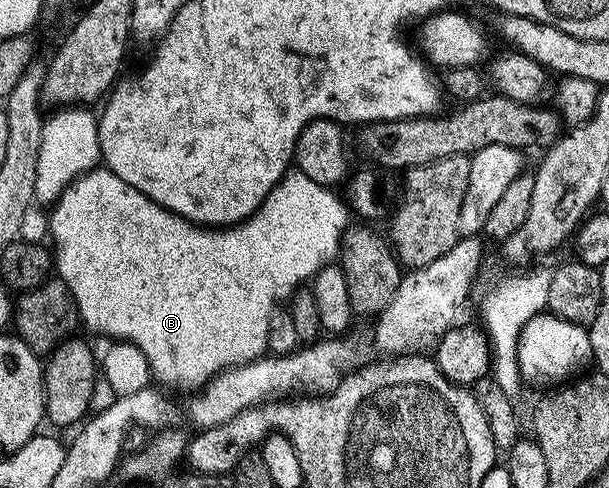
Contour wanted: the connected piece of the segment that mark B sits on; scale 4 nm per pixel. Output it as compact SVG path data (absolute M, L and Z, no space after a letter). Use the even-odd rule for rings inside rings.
M98 169L98 170L96 170L96 171L91 171L91 172L89 172L89 174L87 174L87 175L84 175L84 176L83 176L83 178L81 178L81 179L79 179L79 180L77 180L77 182L76 182L76 183L72 183L72 184L71 184L71 186L70 186L70 187L68 187L68 188L67 188L67 190L66 190L66 191L64 191L64 192L63 192L63 194L61 194L61 198L60 198L60 199L58 199L58 200L57 200L57 202L56 202L56 204L55 204L55 206L54 206L54 207L53 207L53 208L52 208L52 211L51 211L51 239L52 239L52 242L54 242L54 241L55 241L55 242L57 242L57 251L58 251L58 252L57 252L57 251L56 251L56 254L57 254L57 255L58 255L58 256L59 256L59 271L60 271L60 267L61 267L61 272L59 272L59 275L60 275L60 278L61 278L61 279L62 279L62 280L63 280L63 281L64 281L64 282L65 282L65 283L66 283L66 285L68 285L68 287L69 287L69 294L70 294L70 295L72 295L72 297L73 297L73 302L74 302L74 304L75 304L75 311L76 311L76 314L77 314L77 315L78 315L78 316L79 316L79 319L80 319L80 322L81 322L81 323L82 323L82 324L84 324L84 323L86 323L86 325L87 325L87 326L89 326L89 327L90 327L90 329L91 329L91 330L93 330L93 331L98 331L98 333L99 333L99 334L101 334L101 335L110 335L110 337L111 337L111 338L113 338L113 341L120 341L120 342L123 342L123 343L131 343L131 344L133 344L133 346L134 346L134 347L137 347L137 348L138 348L138 349L140 349L140 351L141 351L141 353L142 353L142 355L144 355L144 357L145 357L145 362L146 362L146 364L147 364L147 366L148 366L148 368L149 368L149 370L150 370L150 372L151 372L151 375L152 375L152 378L153 378L153 379L154 379L154 380L156 380L156 379L162 379L162 381L163 381L163 382L165 382L165 383L189 383L189 382L191 382L191 381L192 381L192 379L203 379L203 378L204 378L204 379L203 379L203 380L206 380L206 379L207 379L207 378L208 378L208 377L211 377L211 376L214 376L214 375L215 375L215 374L216 374L216 373L219 373L219 372L222 372L222 371L223 371L223 370L224 370L224 369L226 369L226 368L234 368L234 367L235 367L235 366L236 366L236 365L242 365L242 364L248 364L248 363L256 363L256 362L257 362L257 361L258 361L258 360L259 360L259 359L261 359L261 358L262 358L262 356L264 356L264 355L265 355L265 354L266 354L266 352L268 352L268 351L269 351L269 326L270 326L270 325L271 325L271 321L272 321L272 320L273 320L273 316L274 316L274 314L275 314L275 312L276 312L276 311L277 311L277 310L278 310L278 307L279 307L279 305L281 305L281 304L277 304L277 303L281 303L281 302L283 302L283 301L284 301L284 299L285 299L285 302L286 302L286 301L289 301L289 300L292 300L292 298L293 298L293 296L294 296L294 295L296 295L296 294L297 294L297 292L298 292L298 291L300 291L300 290L302 290L302 288L304 288L304 287L305 287L305 286L306 286L306 284L308 284L308 283L309 283L309 282L310 282L310 281L312 281L312 280L314 280L314 279L316 279L316 277L317 277L317 274L319 274L319 273L320 273L320 272L321 272L321 269L322 269L322 267L324 267L324 266L326 266L326 265L333 265L333 264L336 264L336 263L337 263L337 262L338 262L338 259L339 259L339 256L340 256L340 254L341 254L341 252L342 252L342 250L343 250L343 240L344 240L344 239L345 239L345 238L346 238L346 235L347 235L347 232L348 232L348 231L349 231L349 230L350 230L350 227L351 227L351 222L350 222L350 223L349 223L349 217L350 217L350 218L351 218L351 211L350 211L350 209L349 209L349 207L348 207L348 206L347 206L347 204L346 204L346 200L345 200L345 199L344 199L344 198L342 198L342 196L341 196L341 195L340 195L340 194L339 194L339 196L337 196L337 195L336 195L336 194L337 194L337 193L338 193L338 192L337 192L337 191L336 191L336 190L333 190L333 189L330 189L330 188L327 188L327 187L320 187L320 185L318 185L318 184L316 184L316 183L315 183L315 181L311 181L311 178L310 178L310 177L307 177L307 176L305 176L305 175L304 175L304 174L303 174L303 172L301 172L301 171L299 171L299 170L298 170L298 169L293 169L293 170L290 170L290 172L289 172L289 174L288 174L288 175L286 175L286 176L285 176L285 178L284 178L284 179L282 179L282 181L281 181L281 183L280 183L280 185L279 185L279 186L278 186L278 187L276 187L276 189L274 189L274 190L273 190L273 191L272 191L272 193L270 193L270 195L269 195L269 196L268 196L268 197L267 197L267 201L266 201L266 202L265 202L265 204L263 204L263 205L262 205L262 206L261 206L261 208L260 208L260 209L259 209L259 210L258 210L258 211L256 211L256 212L255 212L255 213L254 213L254 214L253 214L253 215L252 215L252 217L250 217L250 219L248 219L248 220L247 220L247 222L245 222L245 223L239 223L239 224L237 224L237 226L236 226L236 227L227 227L227 228L224 228L224 229L210 229L210 228L207 228L207 227L198 227L198 226L197 226L197 224L195 224L195 223L190 223L190 222L189 222L189 220L188 220L188 219L185 219L185 218L184 218L184 217L183 217L183 216L182 216L182 215L176 215L176 214L175 214L175 213L171 213L171 212L170 212L170 211L168 211L168 210L167 210L167 209L163 209L163 208L162 208L162 207L160 207L160 205L158 205L158 203L156 203L156 202L155 202L155 201L151 201L151 200L149 200L149 201L148 201L148 203L143 203L143 205L141 205L141 207L139 207L139 211L137 211L137 207L135 207L135 213L133 213L133 207L129 207L129 203L133 203L133 197L137 197L137 190L135 190L135 188L133 188L133 187L132 187L132 186L131 186L131 185L127 185L127 181L123 181L123 180L122 180L122 179L120 179L120 177L118 177L118 176L117 176L117 175L116 175L116 173L115 173L115 172L114 172L114 171L110 171L110 170L108 170L108 169ZM117 201L119 201L119 203L123 203L123 211L121 211L121 213L127 213L127 215L131 215L131 217L137 217L137 215L141 215L141 213L143 213L143 211L147 211L147 213L149 213L149 215L153 215L153 213L159 213L159 223L155 223L155 225L157 225L157 227L159 227L159 243L157 243L157 249L147 249L147 251L141 251L141 253L133 253L133 251L129 251L129 253L123 253L123 255L119 255L119 249L105 249L105 245L103 245L103 241L105 241L105 229L109 229L109 227L111 227L111 225L113 225L113 227L115 227L115 203L117 203ZM185 251L187 251L187 253L189 253L189 261L177 261L177 289L153 289L153 287L161 287L161 283L167 283L167 281L161 281L161 277L163 277L163 275L165 275L165 277L167 277L167 275L169 275L169 273L171 273L171 269L169 269L169 267L171 267L171 257L173 257L173 259L177 259L177 257L183 257L183 255L185 255Z

